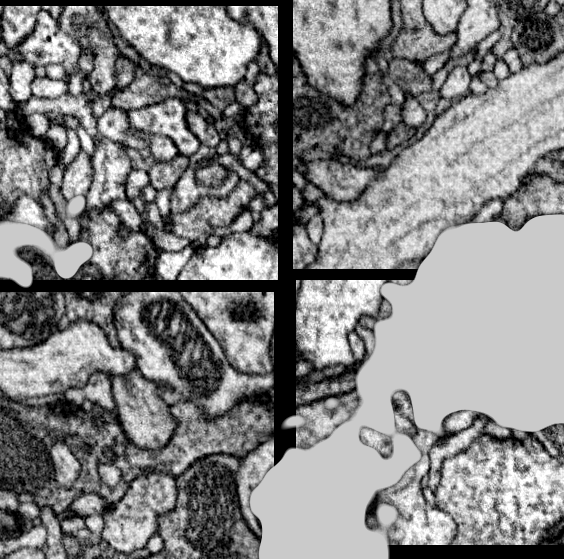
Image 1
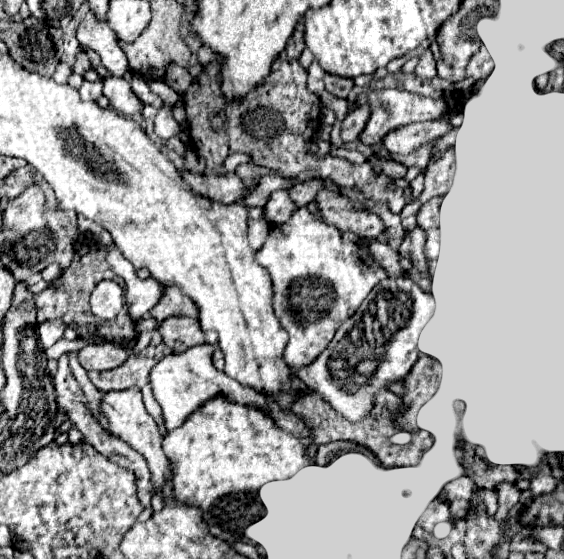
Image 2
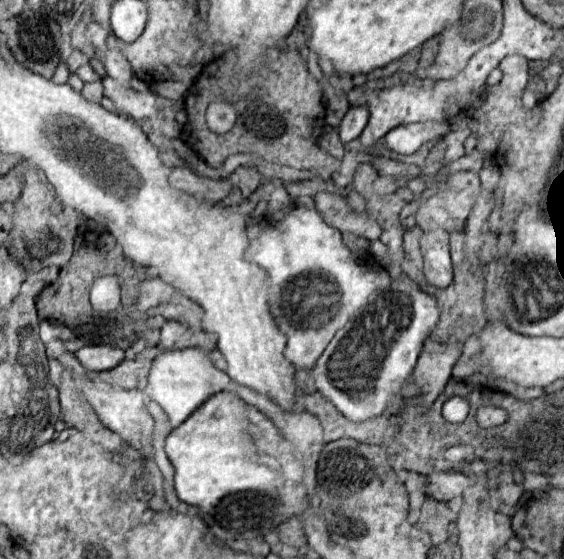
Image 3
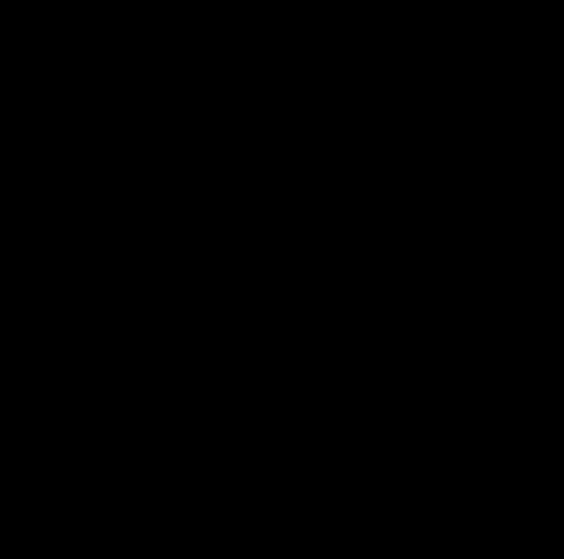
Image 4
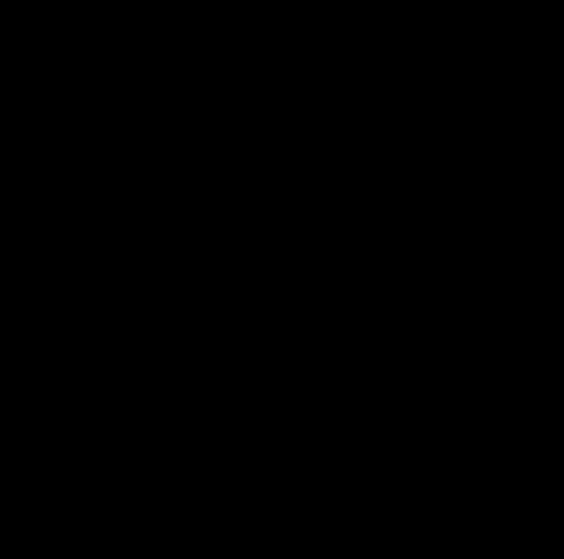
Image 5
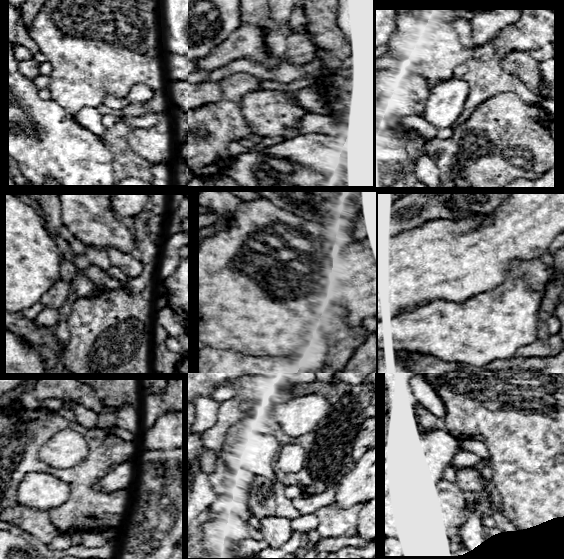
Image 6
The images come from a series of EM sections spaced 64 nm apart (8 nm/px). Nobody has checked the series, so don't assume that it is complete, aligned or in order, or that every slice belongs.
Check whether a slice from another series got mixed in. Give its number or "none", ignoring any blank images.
none

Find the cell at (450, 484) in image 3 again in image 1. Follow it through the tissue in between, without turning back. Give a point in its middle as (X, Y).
(87, 505)

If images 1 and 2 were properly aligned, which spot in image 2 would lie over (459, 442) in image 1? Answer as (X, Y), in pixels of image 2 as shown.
(117, 456)

